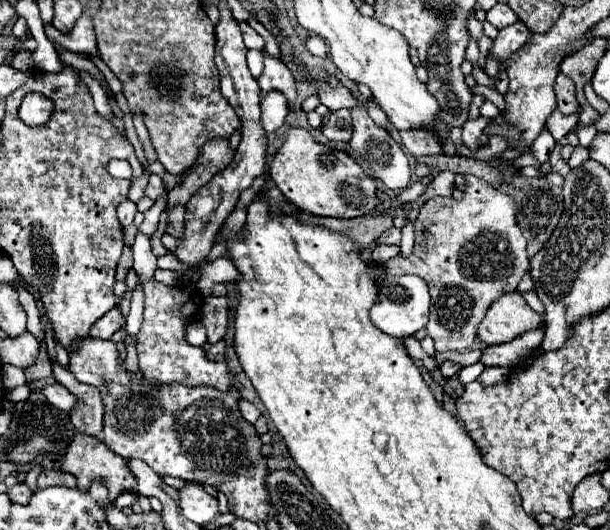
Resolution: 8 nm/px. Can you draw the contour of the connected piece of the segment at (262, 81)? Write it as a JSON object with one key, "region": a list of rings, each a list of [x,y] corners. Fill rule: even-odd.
{"region":[[[264,51],[264,73],[258,79],[258,85],[262,89],[262,95],[266,95],[270,89],[282,91],[292,105],[296,99],[296,79],[290,73],[290,69],[282,63],[282,59],[274,59]]]}

